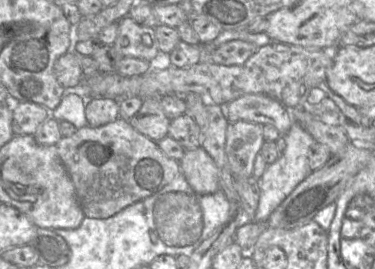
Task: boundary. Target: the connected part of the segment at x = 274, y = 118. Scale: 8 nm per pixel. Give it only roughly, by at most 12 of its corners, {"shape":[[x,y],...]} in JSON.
{"shape":[[245,94],[224,105],[230,123],[292,126],[290,111],[274,98]]}

